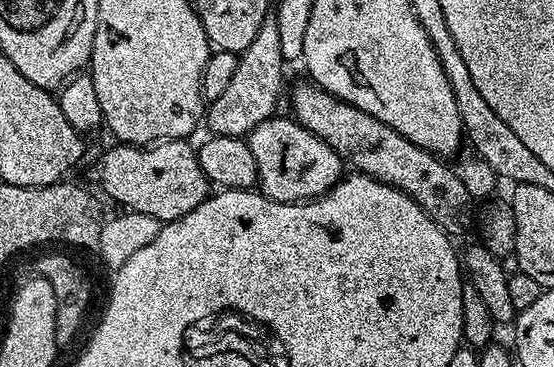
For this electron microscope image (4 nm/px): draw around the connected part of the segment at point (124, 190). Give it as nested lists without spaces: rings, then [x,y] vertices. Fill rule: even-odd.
[[[174,139],[158,141],[148,147],[114,144],[114,149],[107,150],[97,161],[97,181],[101,184],[102,191],[111,200],[118,201],[128,212],[151,215],[162,223],[179,219],[195,211],[195,207],[199,207],[199,203],[203,203],[211,193],[211,182],[200,167],[194,146],[189,146],[189,143],[185,139]]]

